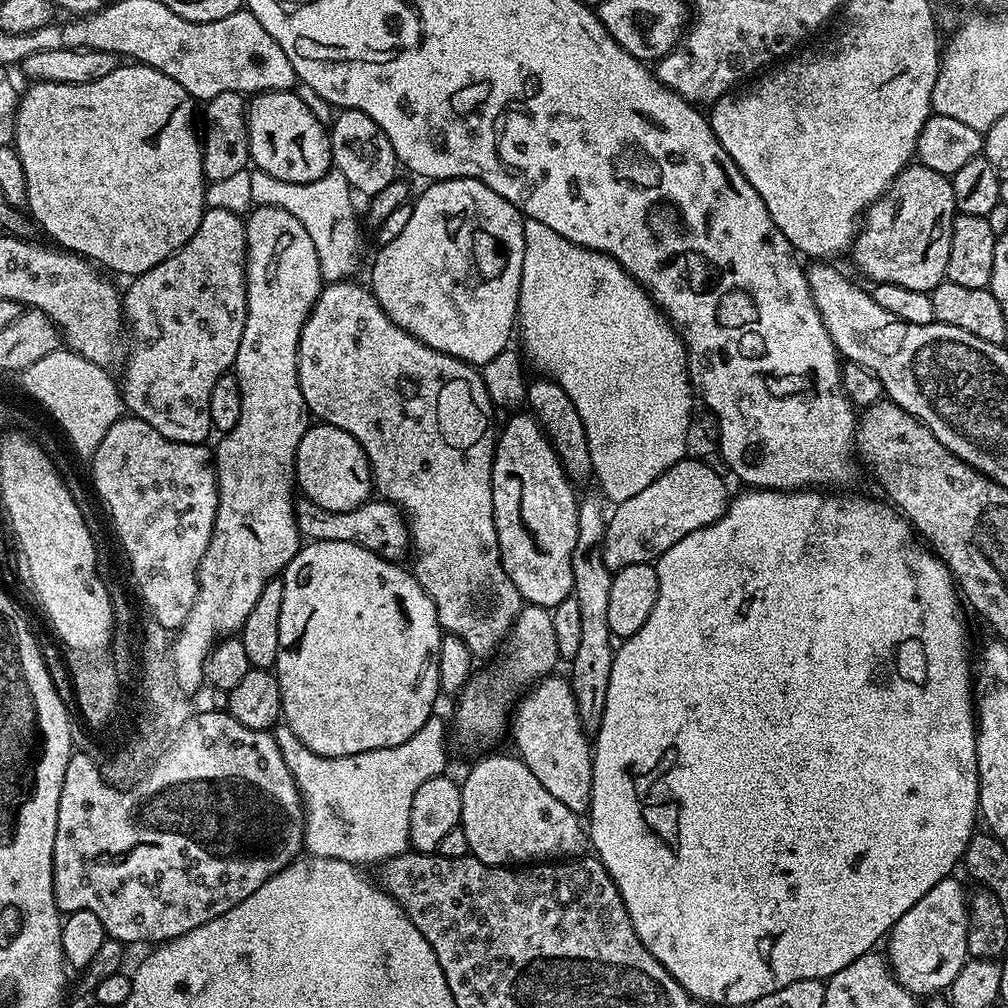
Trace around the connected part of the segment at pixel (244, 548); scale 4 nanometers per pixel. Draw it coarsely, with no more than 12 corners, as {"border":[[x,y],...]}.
{"border":[[302,222],[244,226],[238,426],[218,510],[171,641],[180,691],[302,547],[310,413],[298,342],[320,296]]}

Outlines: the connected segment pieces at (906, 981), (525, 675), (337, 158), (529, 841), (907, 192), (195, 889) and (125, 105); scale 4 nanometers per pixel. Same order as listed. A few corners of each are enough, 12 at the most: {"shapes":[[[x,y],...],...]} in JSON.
{"shapes":[[[956,878],[922,894],[886,937],[917,998],[951,989],[969,960]],[[525,603],[499,656],[459,693],[456,728],[498,739],[512,691],[555,669],[551,611]],[[345,108],[328,133],[335,171],[371,198],[397,179],[382,126]],[[515,755],[460,784],[460,829],[483,864],[586,852],[581,817]],[[913,162],[868,207],[850,257],[876,284],[931,293],[958,215]],[[197,711],[144,792],[73,751],[61,913],[125,946],[226,914],[304,848],[271,731]],[[124,62],[23,89],[53,245],[124,278],[206,211],[197,105]]]}

